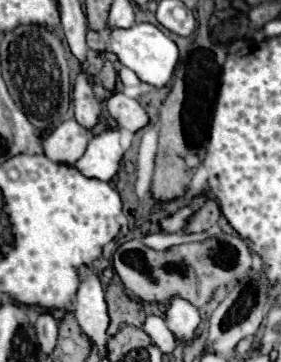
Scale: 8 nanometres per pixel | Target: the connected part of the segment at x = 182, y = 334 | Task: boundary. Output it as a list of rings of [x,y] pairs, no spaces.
[[[176,297],[168,305],[166,325],[176,339],[184,339],[184,343],[188,343],[196,337],[196,329],[200,325],[200,313],[198,309],[194,309],[194,305]]]

